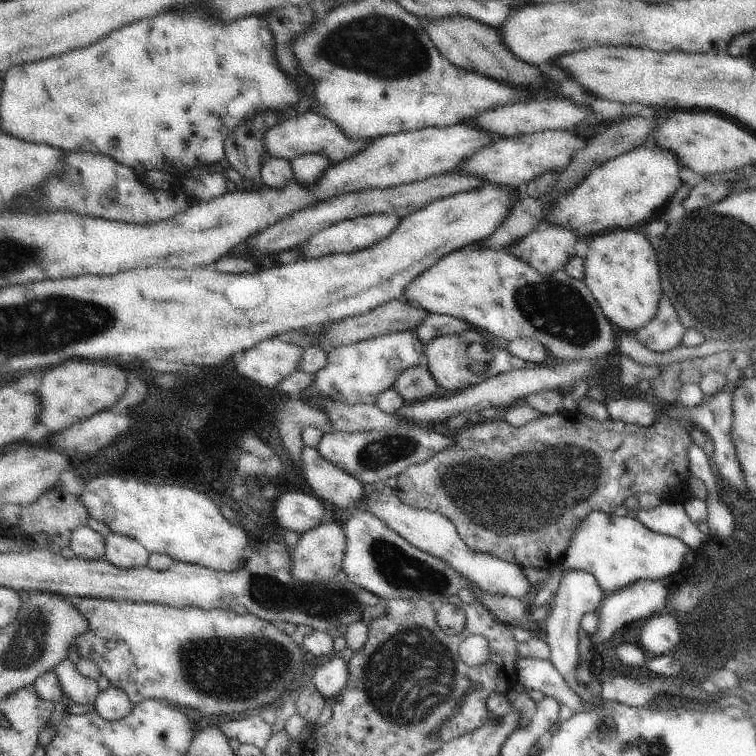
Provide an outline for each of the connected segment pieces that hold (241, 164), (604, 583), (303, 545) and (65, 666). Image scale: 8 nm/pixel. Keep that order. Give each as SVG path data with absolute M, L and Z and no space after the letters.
M283 112L278 114L258 114L254 118L250 118L248 122L242 122L238 128L228 136L225 140L225 165L230 169L234 177L241 177L244 180L250 180L253 188L262 188L263 182L261 179L261 165L265 159L264 152L264 134L270 130L277 122L278 117Z
M594 510L574 530L568 548L560 556L560 570L583 570L596 577L606 594L634 584L638 580L660 580L680 572L685 557L694 552L684 540L646 528L634 513L624 517Z
M332 521L326 524L320 523L312 530L303 534L292 552L292 578L298 582L310 582L310 584L332 585L336 574L342 568L347 544L346 534L341 528L342 522Z
M64 658L60 664L53 668L64 695L70 697L74 703L91 706L94 705L98 695L98 682L80 674L76 665L68 658Z

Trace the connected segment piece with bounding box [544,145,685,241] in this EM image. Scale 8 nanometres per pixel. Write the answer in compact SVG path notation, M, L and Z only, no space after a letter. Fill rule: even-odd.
M641 146L634 150L622 153L616 158L610 159L608 162L598 166L592 170L582 182L580 186L572 190L570 194L558 198L556 202L552 202L548 214L544 216L544 222L548 222L548 226L562 226L572 230L580 239L589 241L597 234L604 234L609 230L634 229L634 224L642 225L642 222L648 222L660 208L665 211L666 206L672 199L672 196L680 191L680 186L685 183L680 180L680 160L672 150L662 150L658 146Z

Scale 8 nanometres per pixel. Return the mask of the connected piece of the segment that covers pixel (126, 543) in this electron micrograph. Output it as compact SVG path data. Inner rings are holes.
M110 533L106 537L104 559L110 564L130 570L145 567L150 553L137 540L123 534Z

